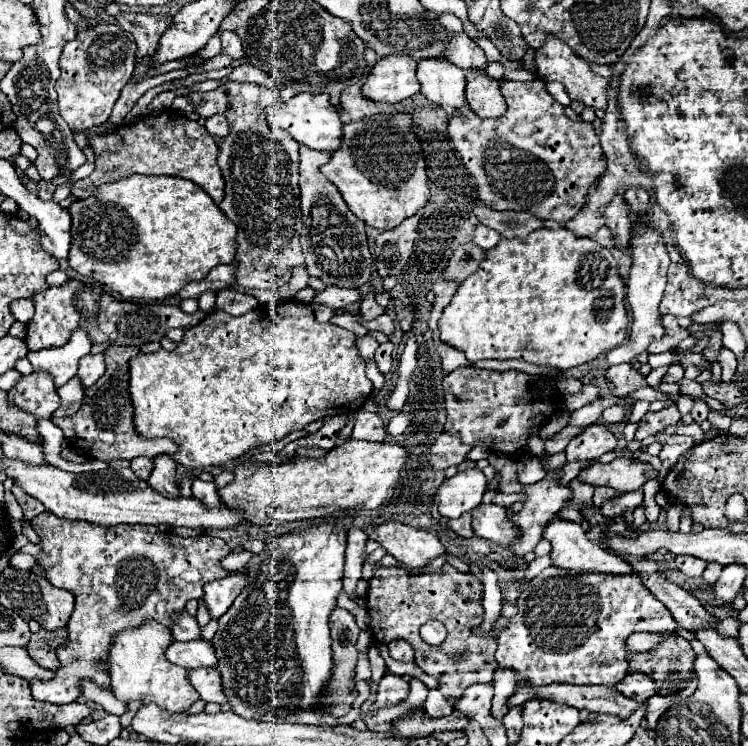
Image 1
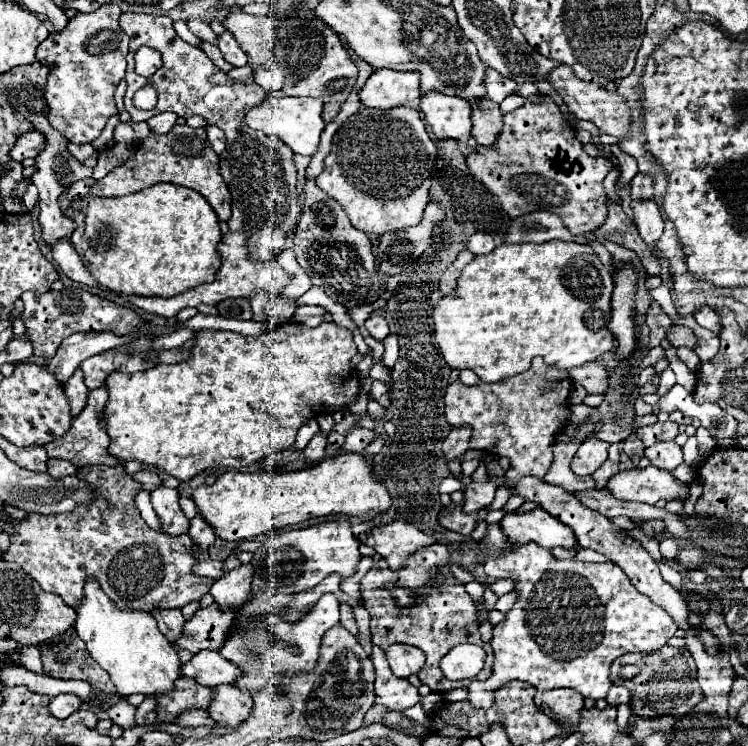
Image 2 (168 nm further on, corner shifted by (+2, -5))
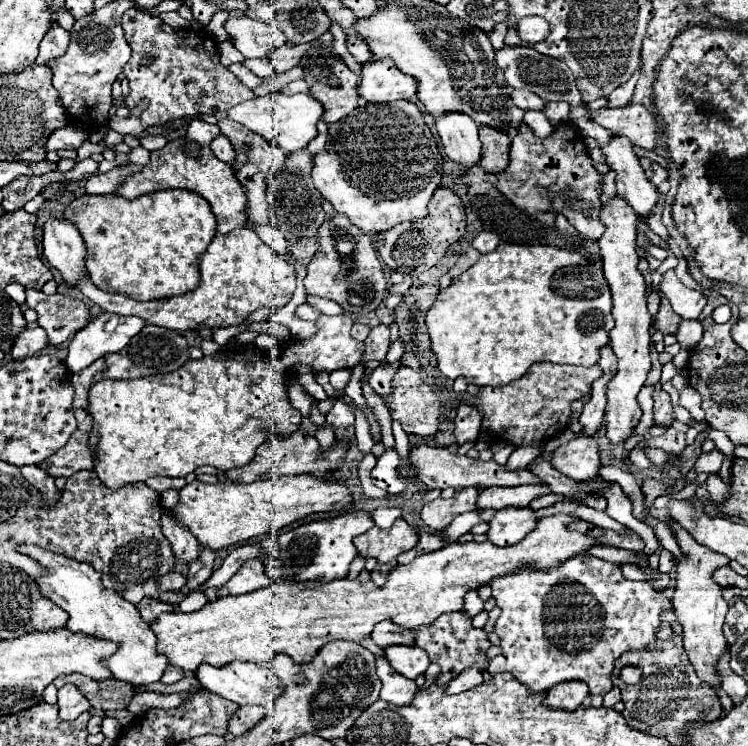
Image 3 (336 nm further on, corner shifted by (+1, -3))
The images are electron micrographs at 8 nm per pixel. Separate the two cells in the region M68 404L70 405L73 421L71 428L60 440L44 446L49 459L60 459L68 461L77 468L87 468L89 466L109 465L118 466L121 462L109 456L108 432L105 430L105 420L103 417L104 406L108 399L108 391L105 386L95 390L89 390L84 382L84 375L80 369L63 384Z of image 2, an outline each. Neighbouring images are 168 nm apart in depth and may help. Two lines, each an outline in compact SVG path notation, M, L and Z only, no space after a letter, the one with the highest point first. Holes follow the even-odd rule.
M76 369L76 372L66 381L66 384L63 384L63 387L70 405L71 414L73 417L77 417L87 405L86 401L89 395L83 372L80 369Z
M105 386L95 390L89 390L86 406L77 417L73 417L71 428L60 440L44 446L49 459L60 459L68 461L77 468L87 468L89 466L109 465L118 466L121 462L109 456L108 432L105 430L105 420L103 417L104 406L108 399L108 391Z

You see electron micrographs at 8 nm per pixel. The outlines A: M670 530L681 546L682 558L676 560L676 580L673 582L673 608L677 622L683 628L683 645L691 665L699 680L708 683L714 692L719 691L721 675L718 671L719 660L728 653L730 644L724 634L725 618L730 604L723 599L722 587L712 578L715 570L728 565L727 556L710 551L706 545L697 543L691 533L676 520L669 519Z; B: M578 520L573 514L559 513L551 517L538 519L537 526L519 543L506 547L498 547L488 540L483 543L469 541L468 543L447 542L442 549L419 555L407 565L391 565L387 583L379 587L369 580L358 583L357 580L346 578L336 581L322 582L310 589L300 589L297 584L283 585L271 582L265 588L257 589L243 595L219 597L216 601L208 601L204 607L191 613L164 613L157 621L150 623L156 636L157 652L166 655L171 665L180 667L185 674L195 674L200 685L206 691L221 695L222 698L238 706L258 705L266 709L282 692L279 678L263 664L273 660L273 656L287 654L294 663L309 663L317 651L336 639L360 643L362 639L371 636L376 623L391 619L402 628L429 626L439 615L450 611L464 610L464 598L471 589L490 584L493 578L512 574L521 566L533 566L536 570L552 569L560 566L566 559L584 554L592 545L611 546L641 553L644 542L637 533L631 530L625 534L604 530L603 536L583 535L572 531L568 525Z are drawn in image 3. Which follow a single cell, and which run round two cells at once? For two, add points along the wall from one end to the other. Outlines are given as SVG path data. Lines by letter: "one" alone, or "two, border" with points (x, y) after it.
A: one
B: two, border (262, 665), (238, 659), (219, 666), (204, 662), (195, 670), (195, 673)

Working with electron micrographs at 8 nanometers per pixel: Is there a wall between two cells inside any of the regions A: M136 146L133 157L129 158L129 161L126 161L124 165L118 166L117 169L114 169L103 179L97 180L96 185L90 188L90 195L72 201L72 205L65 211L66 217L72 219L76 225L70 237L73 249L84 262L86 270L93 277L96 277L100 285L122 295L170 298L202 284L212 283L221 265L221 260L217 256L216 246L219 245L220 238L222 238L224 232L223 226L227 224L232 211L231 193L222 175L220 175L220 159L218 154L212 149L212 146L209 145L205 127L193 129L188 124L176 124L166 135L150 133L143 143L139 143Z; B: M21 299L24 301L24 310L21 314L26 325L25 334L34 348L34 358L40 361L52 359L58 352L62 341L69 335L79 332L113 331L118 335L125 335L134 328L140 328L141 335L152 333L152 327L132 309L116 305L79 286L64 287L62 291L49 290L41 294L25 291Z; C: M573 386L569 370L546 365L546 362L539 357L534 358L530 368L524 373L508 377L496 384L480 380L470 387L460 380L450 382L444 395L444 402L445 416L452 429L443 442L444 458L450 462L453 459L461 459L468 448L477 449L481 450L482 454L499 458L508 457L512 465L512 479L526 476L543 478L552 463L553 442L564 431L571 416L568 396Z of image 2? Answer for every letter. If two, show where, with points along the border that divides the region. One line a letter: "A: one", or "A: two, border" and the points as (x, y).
A: two, border (90, 194), (117, 197), (137, 192), (156, 182), (180, 184), (196, 190), (223, 225)
B: one
C: two, border (452, 426), (466, 424), (471, 429), (468, 441), (469, 447)

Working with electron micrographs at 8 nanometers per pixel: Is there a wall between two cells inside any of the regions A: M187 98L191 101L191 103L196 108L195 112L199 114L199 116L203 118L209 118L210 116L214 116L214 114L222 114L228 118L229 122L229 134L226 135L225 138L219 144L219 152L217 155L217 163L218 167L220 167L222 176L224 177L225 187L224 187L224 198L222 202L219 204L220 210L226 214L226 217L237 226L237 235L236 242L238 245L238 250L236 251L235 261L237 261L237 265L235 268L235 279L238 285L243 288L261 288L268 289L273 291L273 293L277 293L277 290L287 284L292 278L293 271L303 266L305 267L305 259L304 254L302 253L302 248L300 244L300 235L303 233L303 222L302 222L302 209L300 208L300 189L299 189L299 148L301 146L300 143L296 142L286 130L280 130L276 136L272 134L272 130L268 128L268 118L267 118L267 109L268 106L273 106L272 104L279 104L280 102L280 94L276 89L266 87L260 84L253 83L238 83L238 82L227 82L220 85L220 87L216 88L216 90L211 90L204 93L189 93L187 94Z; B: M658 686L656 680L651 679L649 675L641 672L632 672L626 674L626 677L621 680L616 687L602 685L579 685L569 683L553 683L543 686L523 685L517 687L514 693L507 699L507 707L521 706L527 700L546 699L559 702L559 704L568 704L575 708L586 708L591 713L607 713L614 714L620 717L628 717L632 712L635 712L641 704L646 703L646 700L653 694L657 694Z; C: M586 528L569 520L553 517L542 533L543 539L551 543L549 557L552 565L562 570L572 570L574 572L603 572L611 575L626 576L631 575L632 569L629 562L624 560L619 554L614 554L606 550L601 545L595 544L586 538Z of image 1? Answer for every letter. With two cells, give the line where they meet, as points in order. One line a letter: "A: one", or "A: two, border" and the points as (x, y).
A: one
B: two, border (614, 687), (623, 695), (635, 699), (640, 704)
C: one

